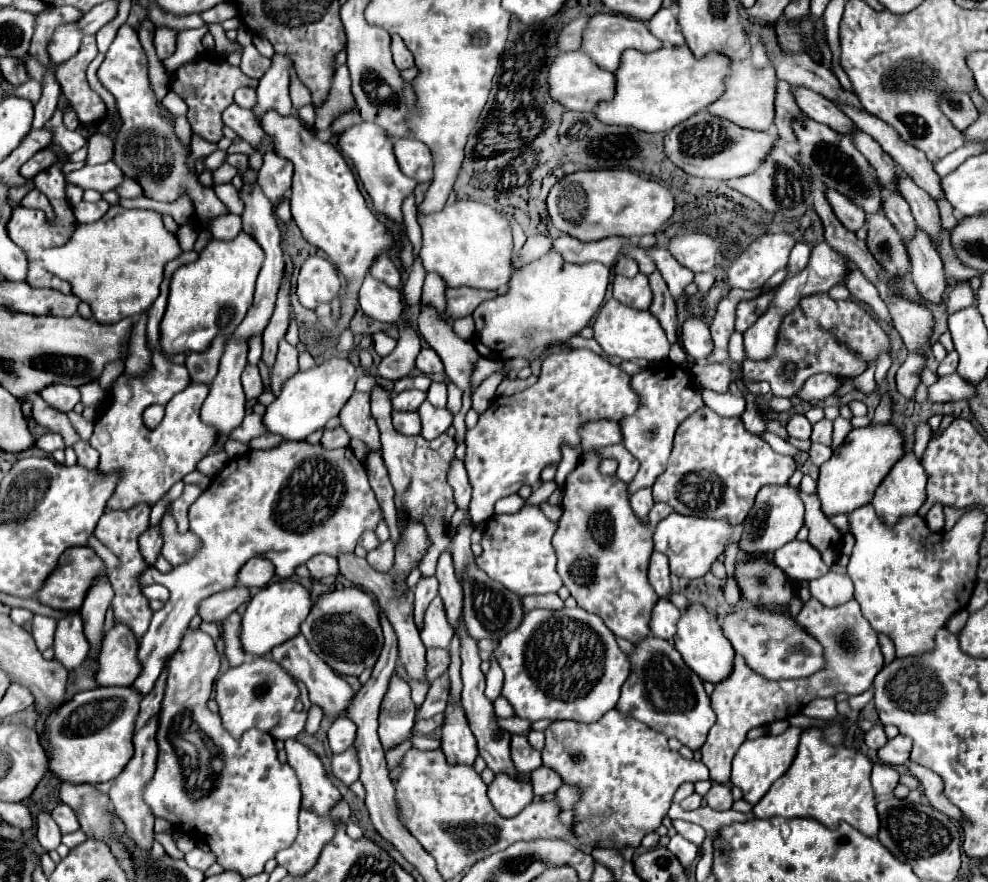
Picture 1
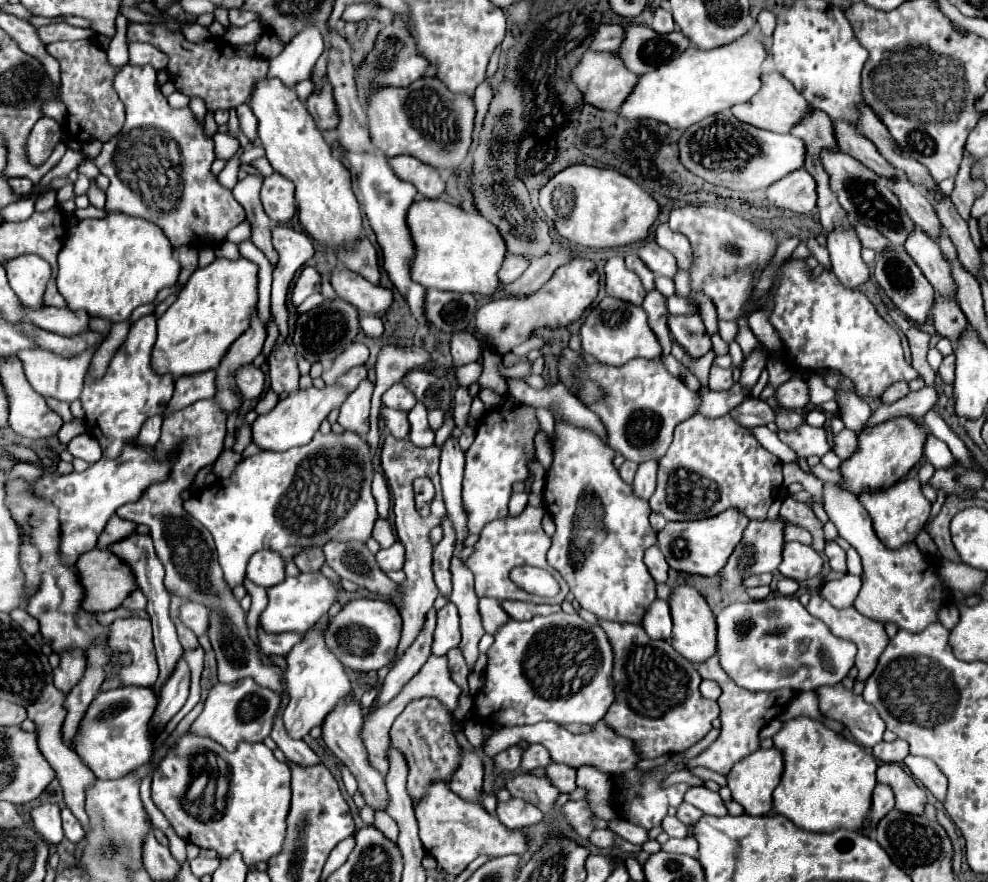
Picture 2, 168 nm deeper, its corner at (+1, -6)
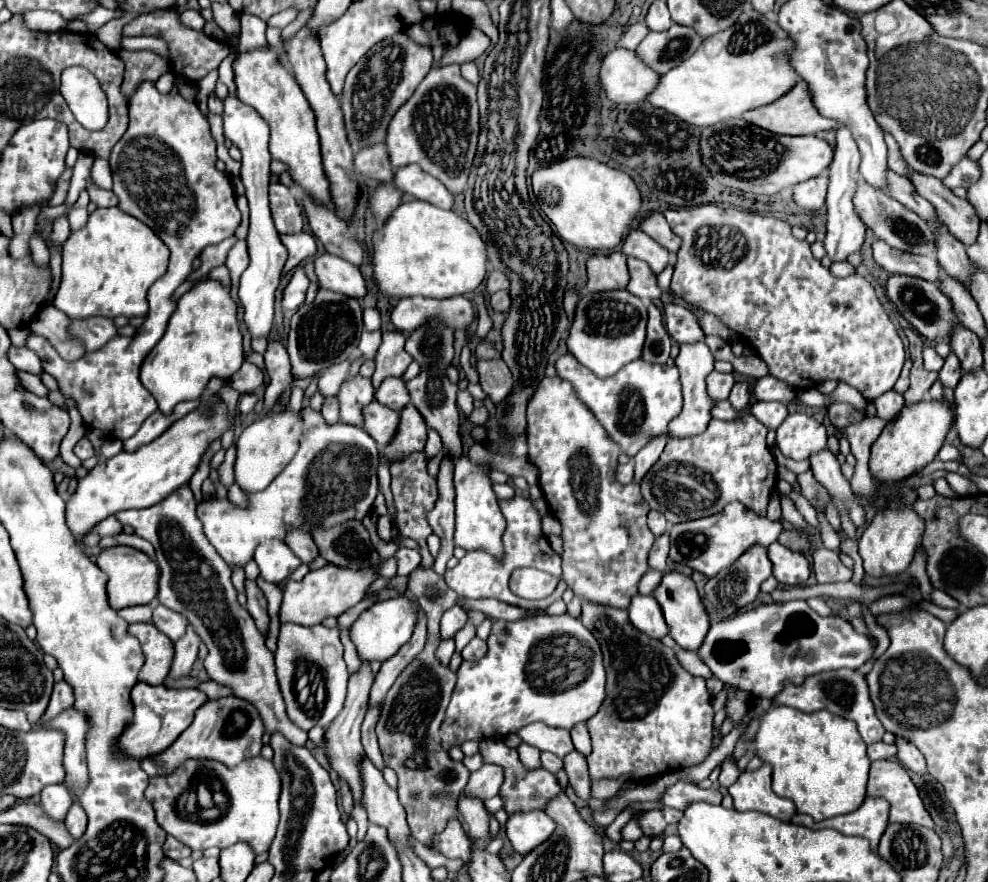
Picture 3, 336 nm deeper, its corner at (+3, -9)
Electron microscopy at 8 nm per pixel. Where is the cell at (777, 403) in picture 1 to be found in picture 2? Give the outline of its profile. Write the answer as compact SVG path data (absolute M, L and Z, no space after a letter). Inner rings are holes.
M746 398L738 408L730 412L730 416L746 428L766 426L774 422L774 410L764 400L756 400L756 398Z

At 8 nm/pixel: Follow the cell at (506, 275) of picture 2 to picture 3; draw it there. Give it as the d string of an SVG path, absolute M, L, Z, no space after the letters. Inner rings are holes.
M492 271L492 273L488 275L488 279L486 279L486 293L492 295L492 293L496 293L496 291L508 289L508 285L510 285L510 281L508 281L508 277L506 277L504 273Z

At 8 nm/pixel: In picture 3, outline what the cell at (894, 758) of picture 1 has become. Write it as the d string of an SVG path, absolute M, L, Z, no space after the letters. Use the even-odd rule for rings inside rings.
M884 741L872 743L867 747L867 755L870 761L880 761L880 759L892 759L896 755L896 745L886 745Z

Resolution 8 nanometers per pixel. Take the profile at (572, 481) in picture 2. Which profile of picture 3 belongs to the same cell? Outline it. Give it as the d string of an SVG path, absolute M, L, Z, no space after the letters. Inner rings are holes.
M544 377L528 405L528 457L538 467L540 489L550 505L552 515L562 523L564 555L562 579L578 597L592 603L628 609L630 599L638 593L638 581L648 571L648 551L654 543L652 531L646 527L648 503L640 493L640 485L620 485L614 479L620 447L608 437L598 419L586 411L576 399L572 385L560 377Z

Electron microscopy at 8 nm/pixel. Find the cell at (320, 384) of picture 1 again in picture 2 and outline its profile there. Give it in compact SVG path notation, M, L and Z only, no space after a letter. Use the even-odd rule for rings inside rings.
M354 366L348 372L344 372L342 376L338 376L338 380L330 386L324 386L324 388L310 386L310 388L298 388L298 390L290 392L284 400L278 400L278 404L268 414L262 414L254 420L254 424L252 424L254 442L262 450L274 450L274 452L282 452L282 450L290 450L290 448L308 444L314 438L314 434L318 432L318 426L322 424L322 420L326 420L332 410L340 408L346 402L346 396L350 396L350 392L354 392L354 388L366 378L366 374L368 372L364 366Z

